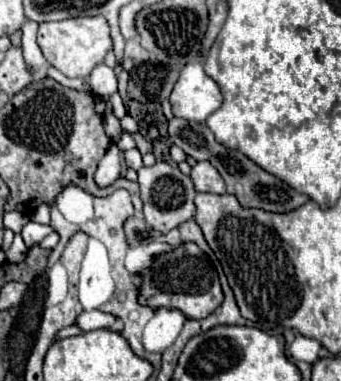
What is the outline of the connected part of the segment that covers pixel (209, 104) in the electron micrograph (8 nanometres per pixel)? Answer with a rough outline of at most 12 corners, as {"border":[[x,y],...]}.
{"border":[[199,62],[183,66],[169,102],[177,118],[205,122],[219,86]]}

